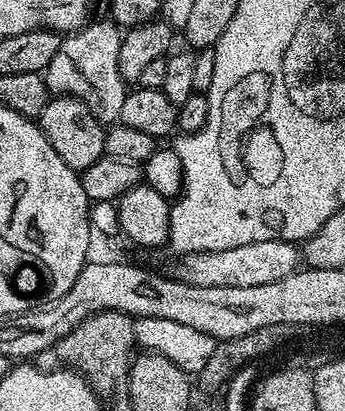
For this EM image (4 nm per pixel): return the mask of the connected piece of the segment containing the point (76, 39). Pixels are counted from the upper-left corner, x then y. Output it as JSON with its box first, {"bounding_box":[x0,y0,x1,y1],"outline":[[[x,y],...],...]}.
{"bounding_box":[45,18,129,126],"outline":[[[110,18],[99,20],[96,24],[88,23],[77,32],[64,35],[45,73],[48,93],[76,96],[89,106],[89,110],[93,110],[95,117],[105,126],[116,123],[129,91],[128,81],[124,80],[117,66],[122,41],[123,32]]]}

